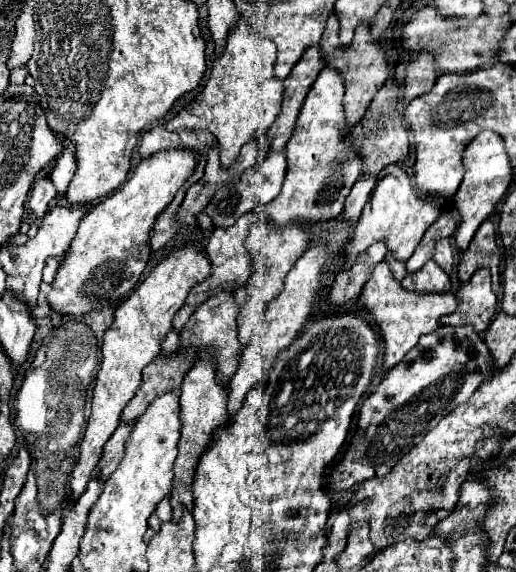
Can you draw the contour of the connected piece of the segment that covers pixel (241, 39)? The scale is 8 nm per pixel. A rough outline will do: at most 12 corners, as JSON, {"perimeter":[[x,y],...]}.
{"perimeter":[[239,20],[169,130],[215,134],[221,164],[283,102],[275,42]]}

